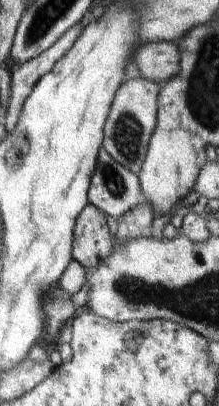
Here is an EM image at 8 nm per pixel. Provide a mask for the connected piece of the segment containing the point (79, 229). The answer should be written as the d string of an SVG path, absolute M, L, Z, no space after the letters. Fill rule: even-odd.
M92 204L77 215L73 230L71 256L84 270L95 270L111 252L113 236L108 226L109 216Z

